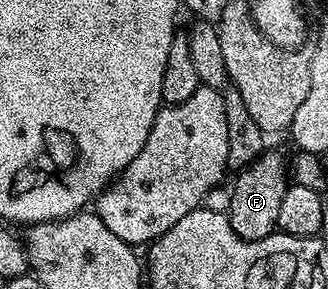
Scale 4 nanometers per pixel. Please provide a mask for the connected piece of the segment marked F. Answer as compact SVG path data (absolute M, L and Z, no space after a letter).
M267 148L253 164L238 171L234 177L235 187L231 190L229 217L237 236L252 242L276 233L281 216L281 200L285 200L285 192L289 185L288 159L283 159L281 151Z

